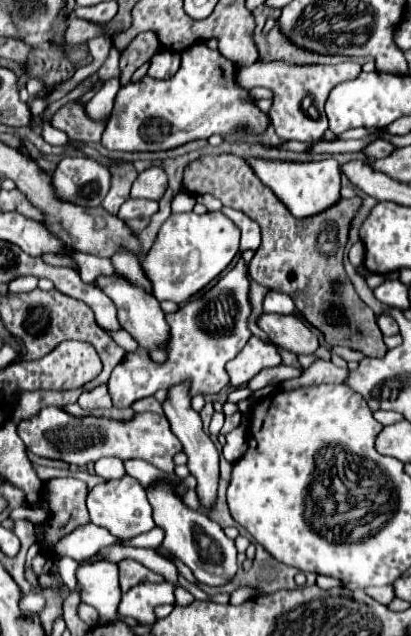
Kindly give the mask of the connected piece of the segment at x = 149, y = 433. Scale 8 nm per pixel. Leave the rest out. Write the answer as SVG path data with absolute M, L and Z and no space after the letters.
M45 407L35 417L23 419L17 425L17 433L25 447L37 457L59 459L69 465L89 465L101 457L119 457L123 461L141 457L167 473L173 473L173 457L183 449L181 441L173 435L169 421L159 413L135 413L129 421L117 421L107 417L73 417L63 407Z

